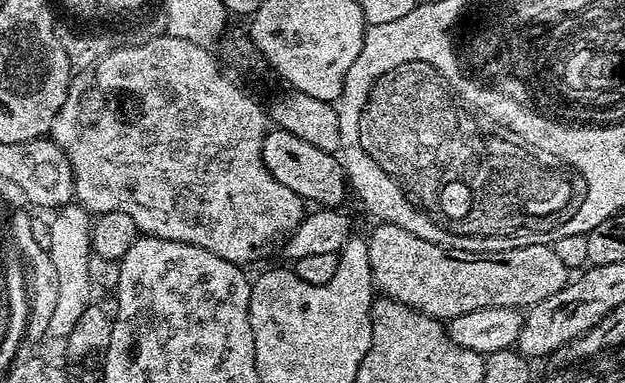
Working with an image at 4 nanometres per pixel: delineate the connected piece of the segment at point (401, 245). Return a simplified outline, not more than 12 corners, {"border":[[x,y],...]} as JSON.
{"border":[[367,234],[375,286],[448,320],[534,306],[571,281],[552,245],[482,256]]}

